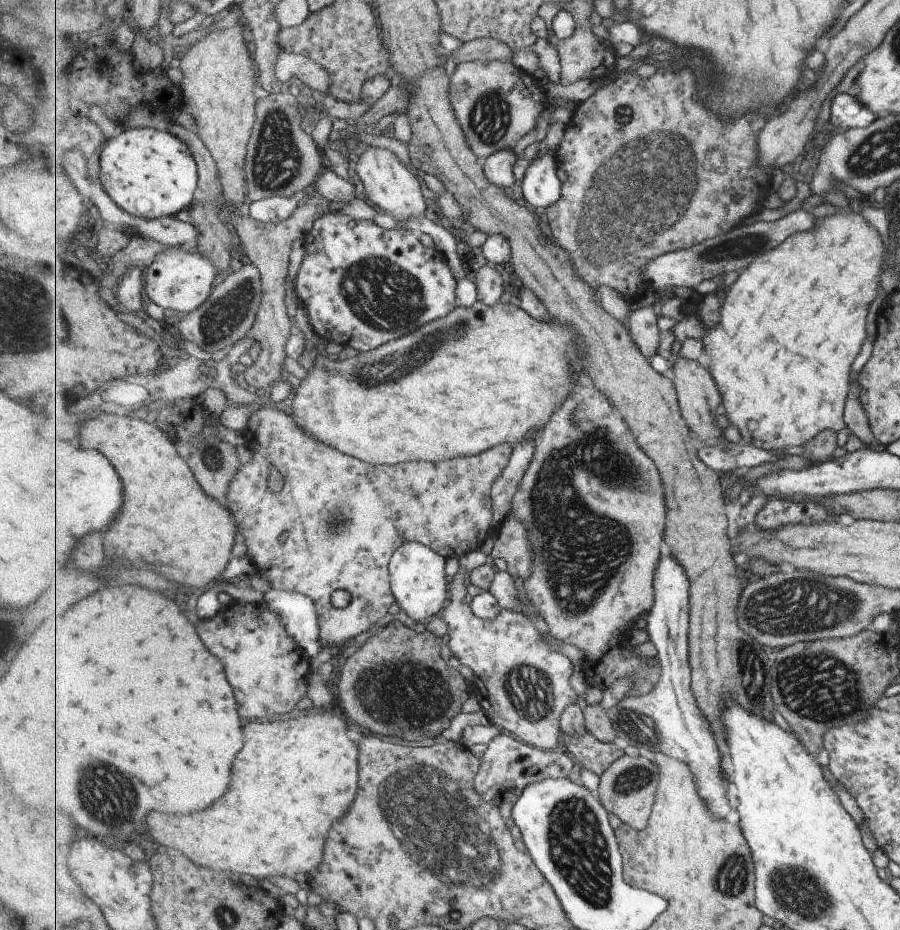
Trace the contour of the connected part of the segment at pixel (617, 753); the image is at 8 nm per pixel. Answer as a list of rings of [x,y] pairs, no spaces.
[[[562,730],[561,742],[562,749],[575,758],[577,765],[599,778],[624,756],[621,742],[601,741],[590,731],[577,736],[569,735]]]

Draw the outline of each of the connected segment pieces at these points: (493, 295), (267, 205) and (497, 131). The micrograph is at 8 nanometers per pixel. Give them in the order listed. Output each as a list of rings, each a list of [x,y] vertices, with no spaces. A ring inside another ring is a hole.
[[[491,263],[481,267],[475,274],[478,287],[478,301],[486,306],[497,305],[506,289],[509,273]]]
[[[302,193],[291,197],[270,197],[261,201],[253,201],[249,208],[249,217],[256,222],[277,225],[281,221],[291,219],[301,204]]]
[[[496,59],[461,63],[449,80],[453,111],[468,144],[481,160],[515,148],[521,138],[533,134],[533,130],[538,128],[537,122],[541,122],[541,114],[549,105],[545,84],[509,61]]]

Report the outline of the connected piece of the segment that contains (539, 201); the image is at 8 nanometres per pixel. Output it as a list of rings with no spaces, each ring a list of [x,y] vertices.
[[[553,152],[533,160],[526,176],[516,188],[517,193],[535,208],[548,210],[553,207],[562,196],[562,184],[557,176],[558,167]]]

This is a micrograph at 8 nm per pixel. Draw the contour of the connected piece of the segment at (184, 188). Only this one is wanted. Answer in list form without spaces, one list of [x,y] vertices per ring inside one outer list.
[[[155,128],[119,130],[103,146],[98,165],[99,180],[108,196],[111,196],[114,202],[129,214],[145,219],[171,217],[171,214],[190,209],[191,202],[195,200],[195,190],[197,186],[200,186],[197,184],[200,182],[200,168],[197,168],[196,158],[187,144],[179,140],[177,136],[167,131],[155,130]]]

